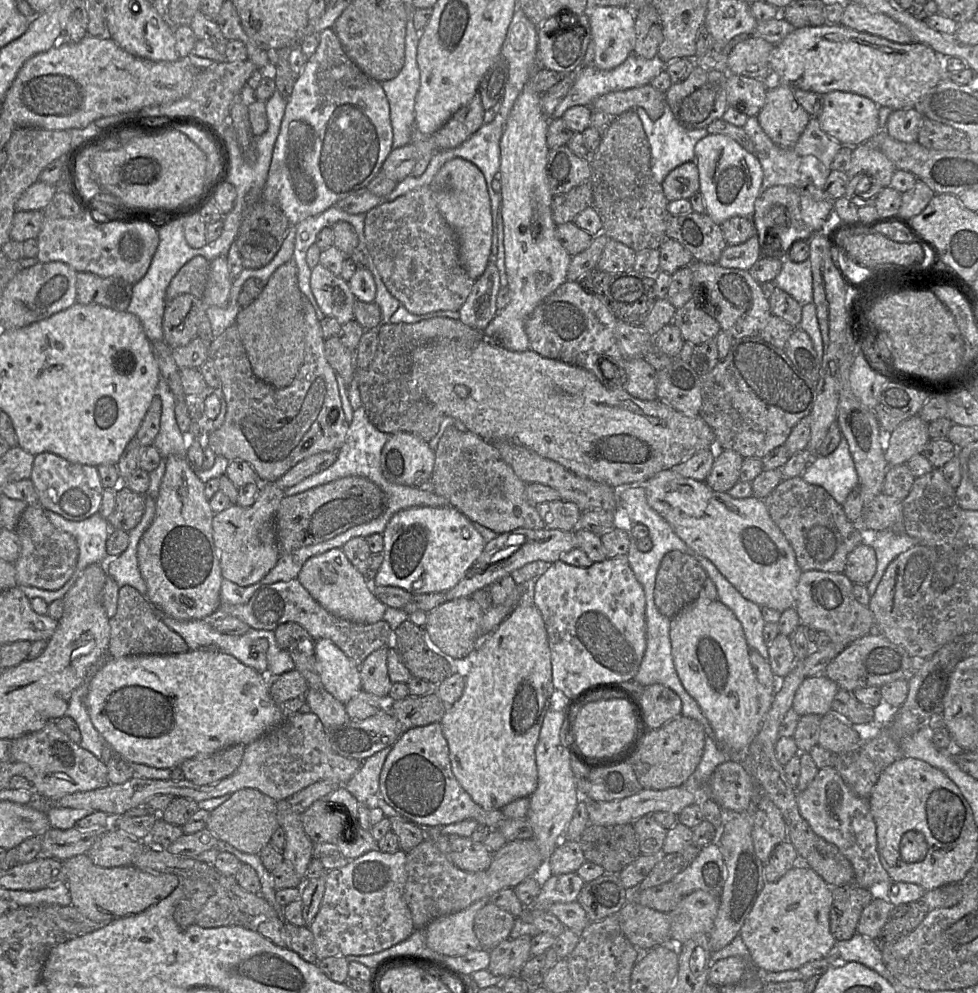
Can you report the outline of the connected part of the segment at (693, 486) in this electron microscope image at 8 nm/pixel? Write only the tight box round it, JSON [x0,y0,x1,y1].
[643,469,802,612]

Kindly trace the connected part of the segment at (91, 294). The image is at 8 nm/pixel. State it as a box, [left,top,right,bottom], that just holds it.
[76,272,133,311]

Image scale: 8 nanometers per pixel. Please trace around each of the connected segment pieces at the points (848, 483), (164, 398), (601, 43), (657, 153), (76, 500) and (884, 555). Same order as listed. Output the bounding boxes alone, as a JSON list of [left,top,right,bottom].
[[801,436,859,505],[152,376,190,459],[588,6,635,70],[634,98,709,184],[30,452,104,521],[866,530,918,597]]

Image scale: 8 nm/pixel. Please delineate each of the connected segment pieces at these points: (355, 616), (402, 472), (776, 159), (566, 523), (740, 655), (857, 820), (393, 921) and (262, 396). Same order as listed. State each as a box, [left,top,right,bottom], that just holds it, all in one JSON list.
[[297,548,388,624],[381,432,435,487],[752,116,842,260],[535,500,582,531],[670,597,776,754],[797,767,892,889],[309,848,414,961],[205,295,349,482]]

